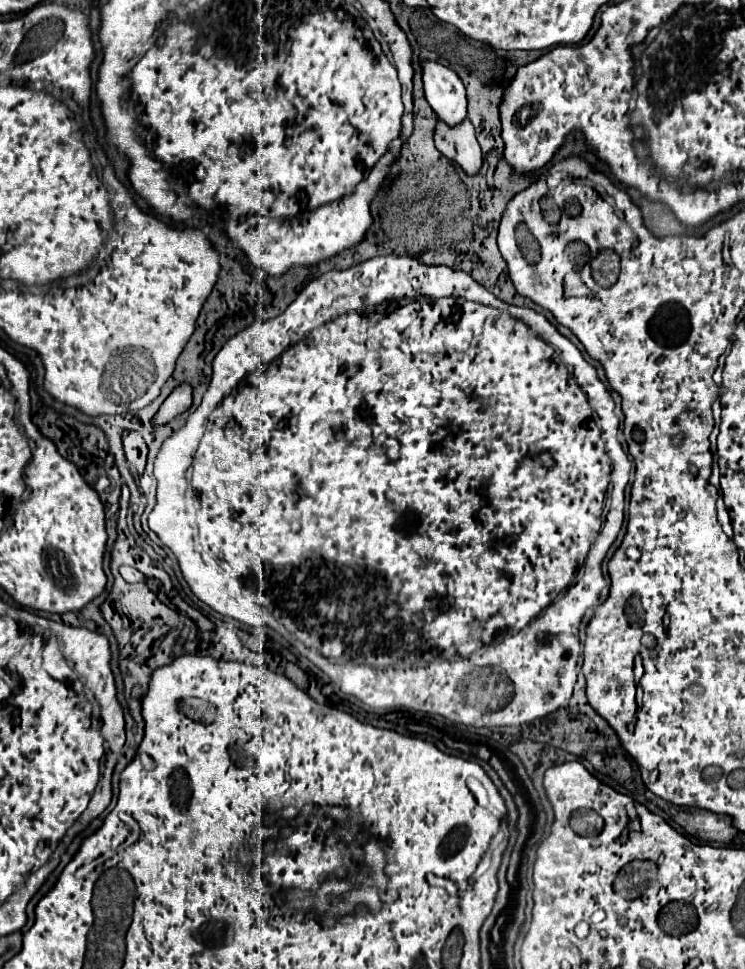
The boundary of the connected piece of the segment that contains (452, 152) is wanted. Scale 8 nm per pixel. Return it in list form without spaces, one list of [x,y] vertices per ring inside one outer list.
[[[469,119],[457,127],[449,127],[439,121],[435,129],[435,147],[447,159],[453,159],[467,175],[477,175],[483,167],[481,147],[477,143],[475,129]]]

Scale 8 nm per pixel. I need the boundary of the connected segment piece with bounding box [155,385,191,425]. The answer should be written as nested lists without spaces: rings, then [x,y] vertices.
[[[179,385],[179,389],[175,389],[165,403],[161,405],[159,413],[155,415],[155,423],[163,425],[167,421],[171,421],[173,417],[177,417],[179,413],[183,413],[187,407],[191,405],[191,389],[187,389],[187,385]]]

